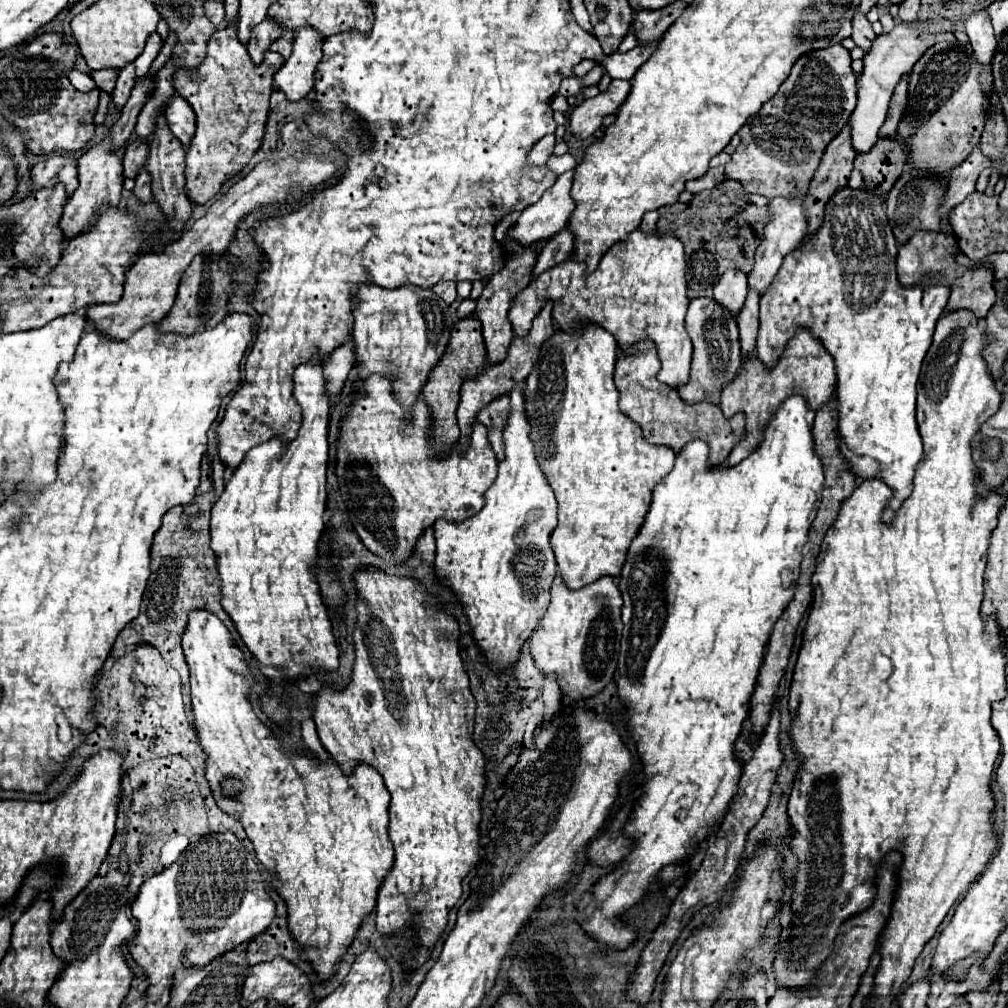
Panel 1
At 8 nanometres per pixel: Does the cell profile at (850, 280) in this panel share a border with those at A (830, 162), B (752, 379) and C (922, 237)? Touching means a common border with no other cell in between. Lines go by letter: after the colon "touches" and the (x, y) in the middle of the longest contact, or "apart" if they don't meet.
A: touches (823, 209)
B: touches (792, 337)
C: touches (897, 274)

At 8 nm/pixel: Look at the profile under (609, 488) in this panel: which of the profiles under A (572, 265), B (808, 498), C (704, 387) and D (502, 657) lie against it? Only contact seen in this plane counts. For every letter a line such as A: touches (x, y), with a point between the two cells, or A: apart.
A: touches (596, 324)
B: touches (645, 514)
C: apart
D: touches (545, 475)

